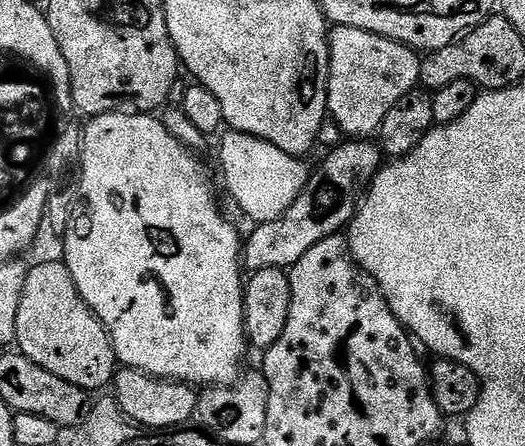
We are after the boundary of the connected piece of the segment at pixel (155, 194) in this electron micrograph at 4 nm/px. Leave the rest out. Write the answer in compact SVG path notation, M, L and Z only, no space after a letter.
M107 112L101 116L91 117L82 128L82 147L83 156L81 158L81 176L78 189L79 199L84 199L84 205L79 205L81 216L73 215L68 223L67 228L63 229L64 236L64 256L62 255L62 263L68 267L70 274L74 278L74 286L78 286L78 294L86 302L86 306L90 306L92 313L102 322L102 326L108 332L110 342L116 351L117 361L125 368L133 368L139 372L145 372L151 376L157 376L159 380L170 380L182 384L191 384L193 386L231 386L241 379L242 371L240 367L244 364L244 355L250 352L250 341L244 330L244 289L246 287L245 277L240 277L242 273L242 236L236 233L236 228L220 213L220 204L216 201L216 196L212 193L212 180L208 177L208 172L204 169L204 164L199 160L197 153L193 149L187 148L182 142L178 142L178 138L174 138L174 134L170 134L170 130L166 130L163 119L157 118L152 114L141 114L138 112Z

